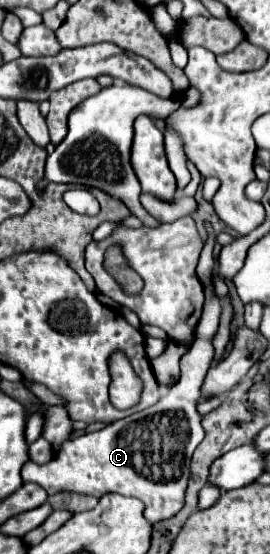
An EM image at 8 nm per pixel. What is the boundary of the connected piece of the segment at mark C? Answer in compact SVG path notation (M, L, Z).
M206 223L205 227L208 238L200 254L196 274L204 286L206 302L196 328L196 340L180 362L180 382L174 388L164 390L158 404L128 418L116 420L98 432L66 440L60 446L60 452L48 464L36 464L28 460L22 468L24 482L34 482L42 486L49 496L58 492L76 492L94 498L100 498L108 492L134 496L144 502L144 516L152 524L174 516L184 506L184 492L190 478L190 458L194 448L204 438L196 406L202 380L214 356L212 336L216 334L220 322L220 300L214 294L214 286L210 281L214 267L213 248L216 235L209 223Z

